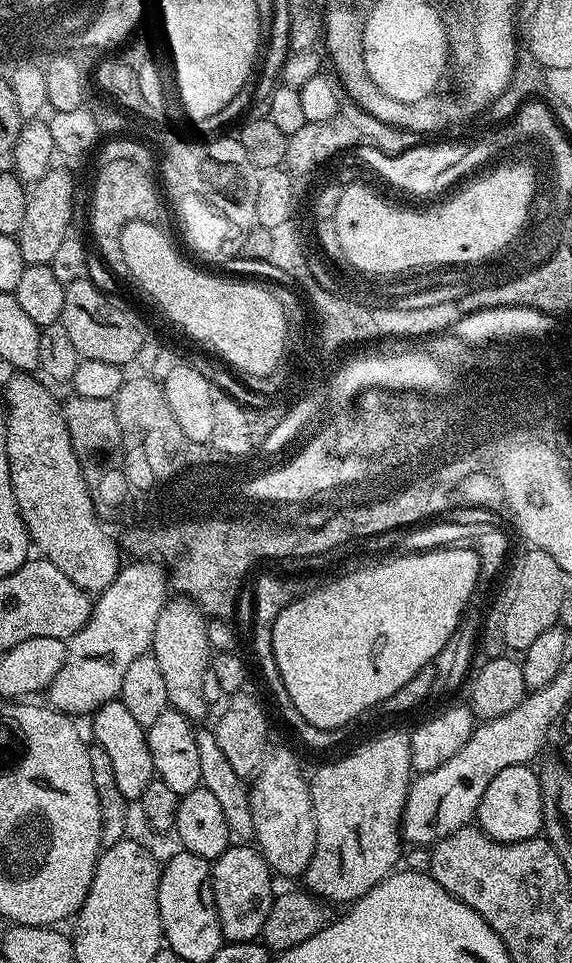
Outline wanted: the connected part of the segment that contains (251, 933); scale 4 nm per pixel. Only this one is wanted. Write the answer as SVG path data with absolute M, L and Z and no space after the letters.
M244 842L233 843L211 865L212 893L216 913L220 919L220 932L225 941L255 941L264 931L266 914L274 899L272 880L274 873L255 847Z

